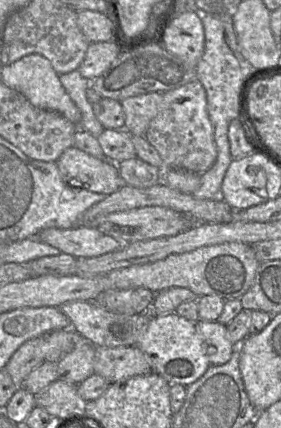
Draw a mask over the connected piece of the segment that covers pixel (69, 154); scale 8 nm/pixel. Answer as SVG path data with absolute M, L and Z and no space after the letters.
M75 146L66 149L56 163L62 180L76 188L108 196L124 185L116 163L96 158Z

